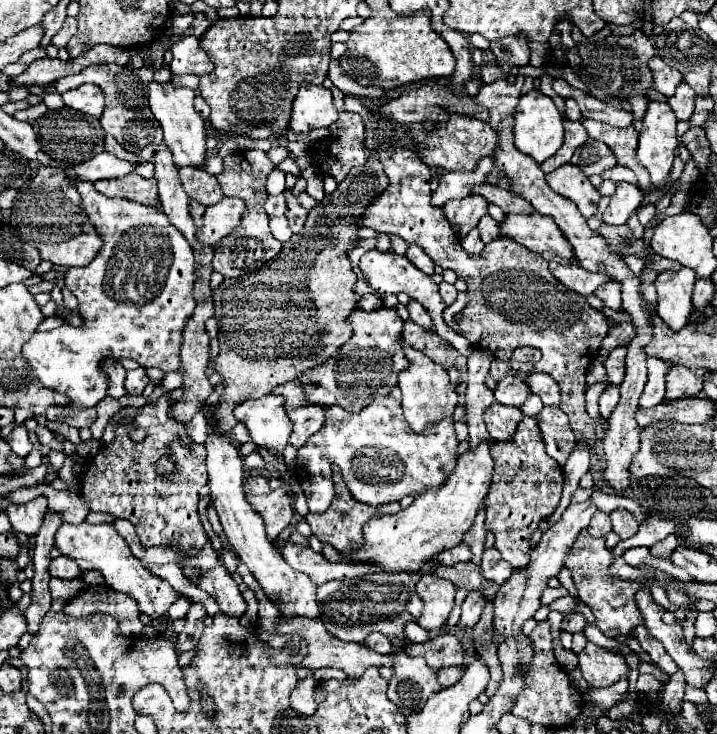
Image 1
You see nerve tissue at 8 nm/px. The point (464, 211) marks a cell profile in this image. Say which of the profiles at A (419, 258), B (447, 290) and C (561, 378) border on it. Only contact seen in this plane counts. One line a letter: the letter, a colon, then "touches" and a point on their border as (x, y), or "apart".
A: apart
B: apart
C: touches (449, 224)

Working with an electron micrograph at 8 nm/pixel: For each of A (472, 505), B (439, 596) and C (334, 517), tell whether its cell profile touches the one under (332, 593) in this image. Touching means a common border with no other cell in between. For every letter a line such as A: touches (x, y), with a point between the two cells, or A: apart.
A: touches (397, 572)
B: touches (419, 597)
C: apart

